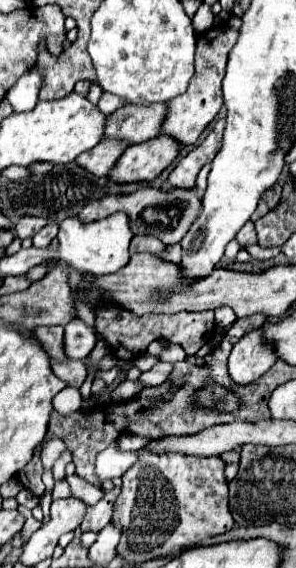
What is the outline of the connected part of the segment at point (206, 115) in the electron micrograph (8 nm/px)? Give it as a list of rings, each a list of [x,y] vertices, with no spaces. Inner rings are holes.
[[[220,27],[220,29],[210,29],[198,37],[198,47],[196,47],[196,59],[194,67],[196,73],[192,77],[192,83],[188,85],[188,91],[178,95],[176,99],[168,101],[168,119],[164,119],[164,129],[160,135],[170,135],[174,137],[180,145],[192,145],[200,137],[200,133],[206,129],[206,125],[218,115],[222,107],[222,79],[226,71],[226,59],[230,49],[236,43],[236,29],[232,27]]]

